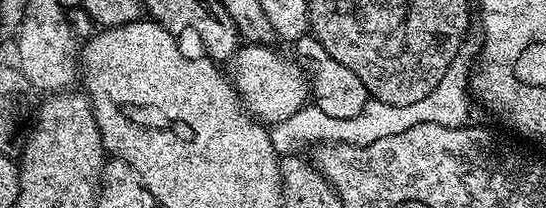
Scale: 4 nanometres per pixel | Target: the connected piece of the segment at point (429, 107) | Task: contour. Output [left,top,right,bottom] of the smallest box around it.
[292,36,480,145]

